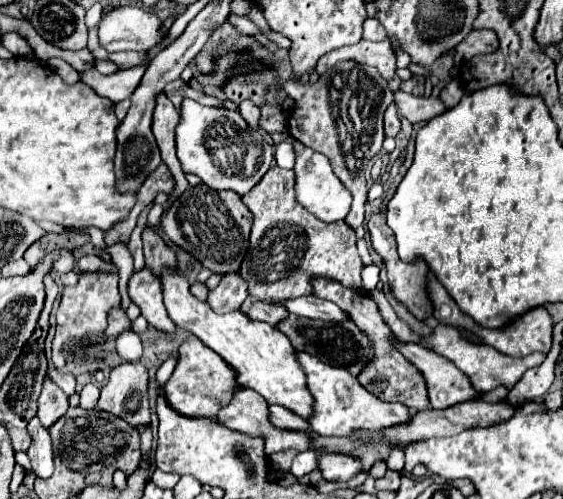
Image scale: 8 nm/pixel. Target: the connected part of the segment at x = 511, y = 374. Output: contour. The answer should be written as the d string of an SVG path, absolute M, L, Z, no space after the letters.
M442 324L430 336L424 336L424 342L428 342L434 348L434 352L438 352L444 358L448 358L450 362L454 362L456 368L462 370L470 378L472 388L476 392L490 392L496 386L504 386L504 388L512 390L514 384L524 376L526 370L542 364L546 358L546 354L542 354L542 352L536 352L536 354L530 354L524 358L510 358L502 352L496 352L496 348L490 348L488 344L472 344L466 338L462 338L456 328L442 326Z

